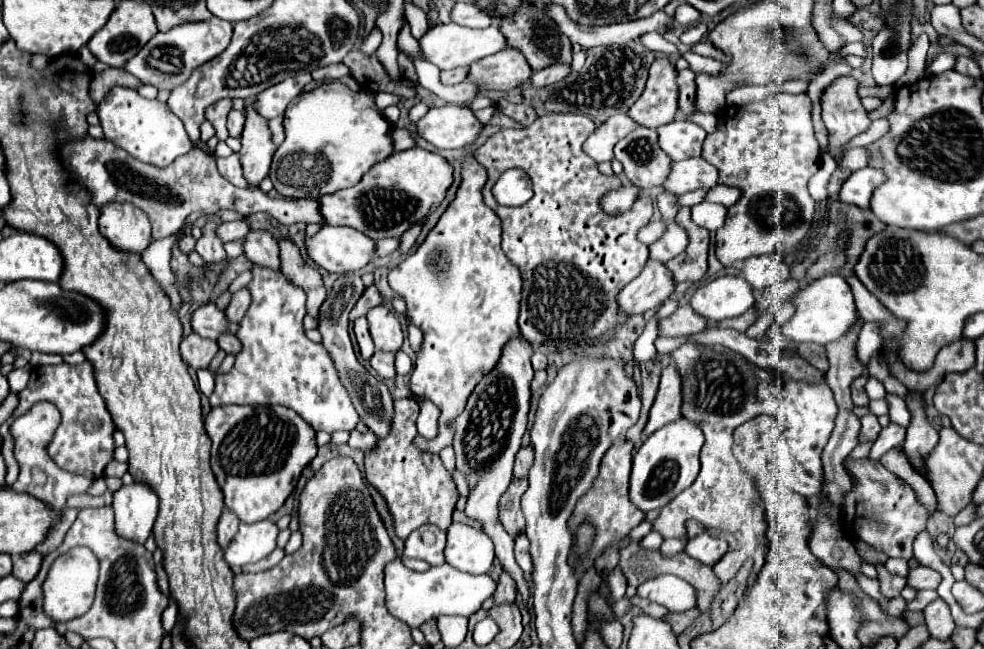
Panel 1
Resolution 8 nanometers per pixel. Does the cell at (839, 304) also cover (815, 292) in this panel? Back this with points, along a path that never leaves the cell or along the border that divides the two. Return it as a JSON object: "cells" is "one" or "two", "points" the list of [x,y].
{"cells":"one","points":[[827,296]]}

